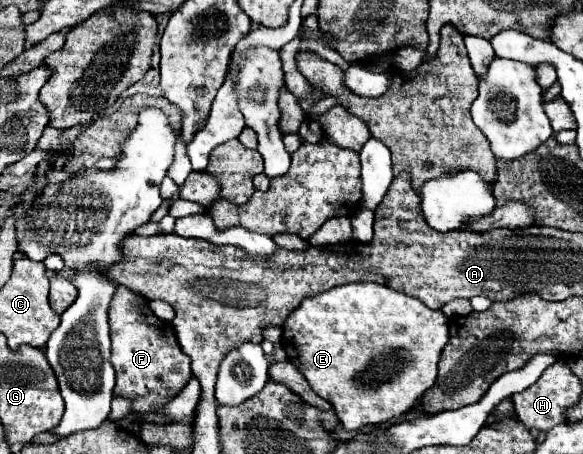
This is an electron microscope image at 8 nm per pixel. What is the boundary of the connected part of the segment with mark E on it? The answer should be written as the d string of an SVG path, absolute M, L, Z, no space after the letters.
M351 283L351 285L331 287L329 291L323 291L319 295L313 295L313 297L307 297L305 301L301 301L301 305L283 323L283 341L281 343L283 343L283 349L287 351L289 361L305 375L309 385L323 399L327 399L333 405L341 425L347 431L359 431L361 427L383 425L383 423L389 423L393 419L399 419L401 415L405 415L409 409L413 409L419 403L423 393L427 389L431 389L435 379L437 379L437 363L439 363L441 351L443 351L447 341L449 341L449 327L447 327L447 317L443 315L443 311L433 311L425 303L421 303L419 299L413 299L413 297L409 297L405 293L397 293L397 291L393 291L393 289L385 287L385 285L379 285L379 283Z

